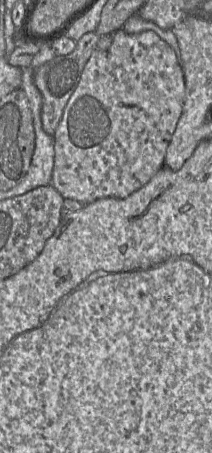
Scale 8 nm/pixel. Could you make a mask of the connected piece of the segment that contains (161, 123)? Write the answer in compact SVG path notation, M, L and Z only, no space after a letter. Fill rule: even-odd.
M123 29L113 33L113 41L109 49L96 48L82 71L79 83L68 100L61 121L55 131L54 166L51 185L64 199L74 199L83 204L90 204L102 198L125 198L143 187L164 166L168 145L172 139L177 123L183 111L185 98L185 80L182 67L175 51L155 32L146 30L137 34L128 34Z

